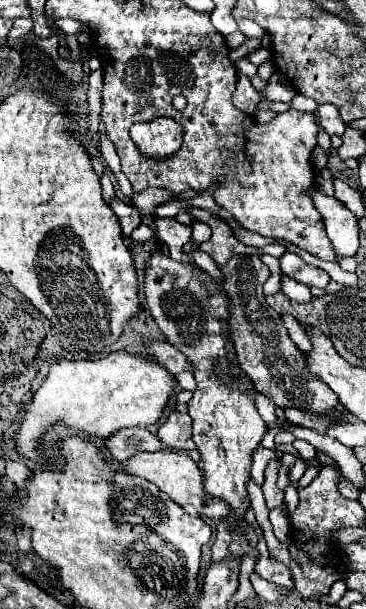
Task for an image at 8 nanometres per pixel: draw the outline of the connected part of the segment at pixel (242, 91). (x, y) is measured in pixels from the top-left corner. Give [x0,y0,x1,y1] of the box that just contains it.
[233,74,259,114]

